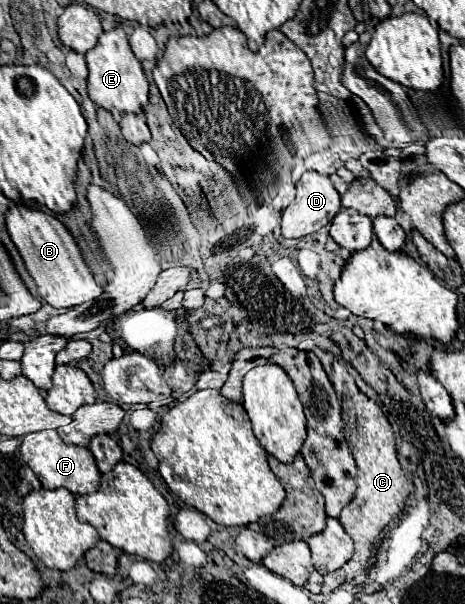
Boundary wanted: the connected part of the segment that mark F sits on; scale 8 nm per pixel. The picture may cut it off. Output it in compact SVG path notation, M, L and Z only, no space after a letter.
M48 429L24 435L22 437L22 447L20 447L22 459L30 465L30 469L40 479L44 489L64 487L64 489L68 489L72 493L78 493L78 495L96 491L98 481L100 481L100 471L96 467L94 455L86 447L66 445L56 431L57 429Z

